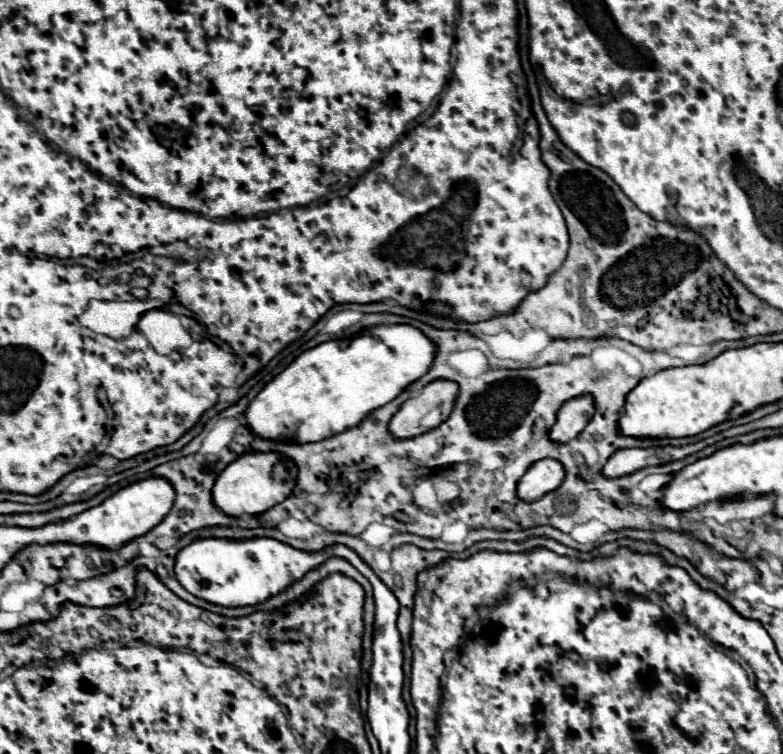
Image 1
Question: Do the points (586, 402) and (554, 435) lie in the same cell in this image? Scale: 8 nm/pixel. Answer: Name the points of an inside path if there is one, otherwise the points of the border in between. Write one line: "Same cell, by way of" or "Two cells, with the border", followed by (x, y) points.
Same cell, by way of (568, 415)

